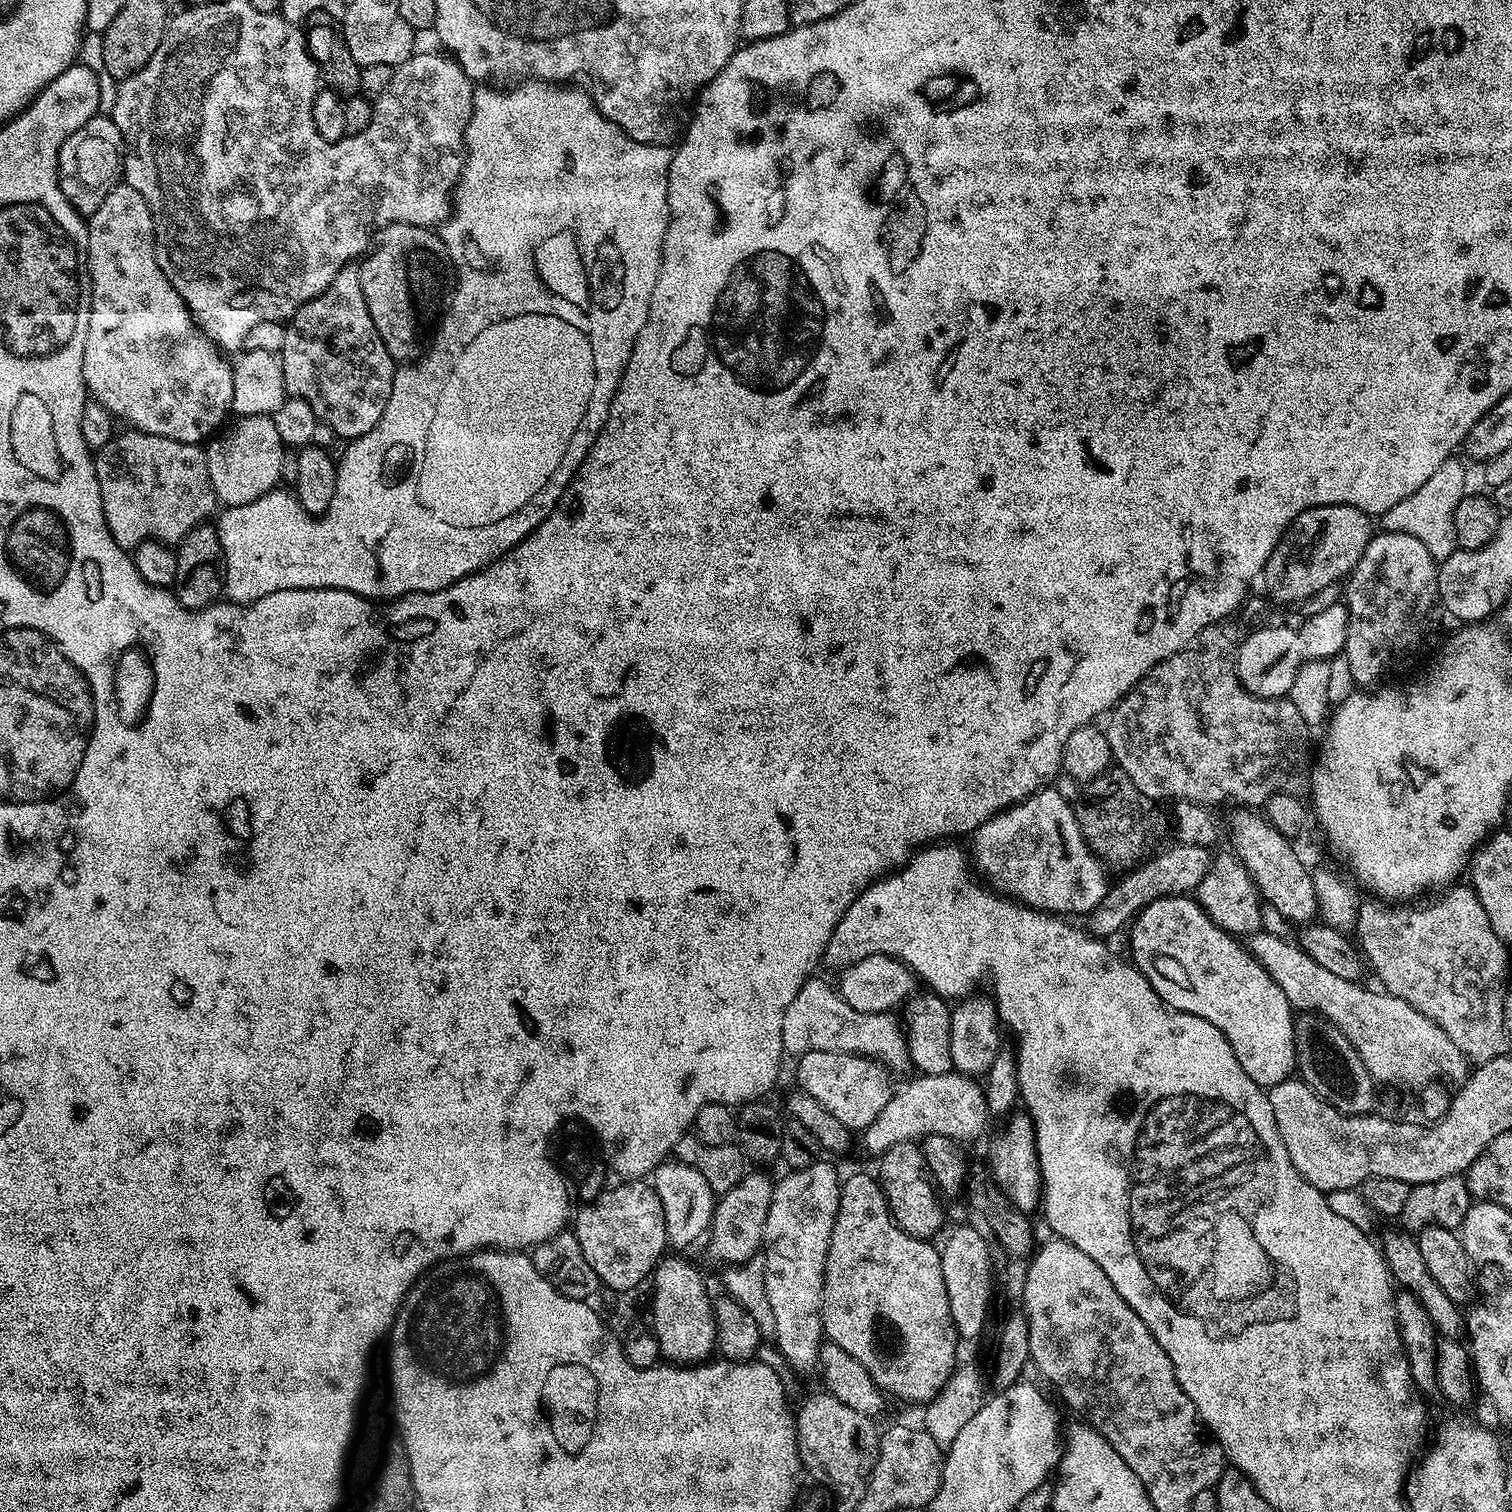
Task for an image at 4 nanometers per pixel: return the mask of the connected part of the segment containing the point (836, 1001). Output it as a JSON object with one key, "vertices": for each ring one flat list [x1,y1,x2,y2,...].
{"vertices":[[809,978,798,990,794,1002,786,1010,782,1018,782,1042,785,1053,803,1054,805,1052,817,1052,826,1050,827,1052,855,1052,858,1056,871,1056,879,1058,889,1069,908,1068,910,1061,908,1058,908,1041,904,1038,904,1030,899,1019,895,1020,892,1012,859,1012,854,1010,842,999,839,991,832,988,824,980]]}

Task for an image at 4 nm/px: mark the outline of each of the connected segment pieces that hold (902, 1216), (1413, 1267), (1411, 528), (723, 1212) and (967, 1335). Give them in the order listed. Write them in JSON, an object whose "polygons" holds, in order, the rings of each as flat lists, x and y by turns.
{"polygons":[[[904,1140,898,1146,890,1146,879,1157,878,1179,888,1200,888,1210,893,1220,906,1234,917,1236,920,1240,932,1240,935,1232,944,1224,944,1208,940,1205,941,1193,928,1173,926,1159,919,1143]],[[1395,1227,1386,1229,1381,1234,1380,1240,1378,1239,1378,1247,1380,1253,1384,1255,1384,1265,1388,1268,1389,1276,1403,1291,1412,1292,1418,1297,1426,1314,1431,1318,1432,1325,1445,1341,1459,1341,1466,1332,1465,1309,1459,1303,1452,1301,1450,1296,1438,1286,1438,1283,1434,1282,1434,1278,1427,1270,1425,1259,1422,1258,1417,1237,1403,1227]],[[1453,456,1442,462,1438,470,1434,470,1434,474,1414,494,1408,495,1390,510,1384,511,1378,518,1379,527,1385,532,1410,534,1426,546,1437,562,1445,560,1457,550,1454,510,1467,492,1466,470,1459,457]],[[748,1170,745,1171,744,1177,738,1182,738,1186,734,1186,730,1191,723,1193,716,1201,716,1208,712,1211,712,1226,710,1229,710,1237,708,1248,712,1252,717,1252,724,1260,729,1260,729,1265,739,1266,753,1259,757,1255,756,1252,761,1251,764,1244,764,1231,766,1230,766,1216,770,1210,772,1202,772,1192,774,1189,774,1180,767,1176,764,1170]],[[956,1228,940,1248,942,1278,946,1278,946,1294,950,1302,950,1314,956,1327,957,1337,964,1342,972,1339,984,1328,988,1320,988,1302,994,1288,994,1272,988,1261,988,1244,976,1228]]]}

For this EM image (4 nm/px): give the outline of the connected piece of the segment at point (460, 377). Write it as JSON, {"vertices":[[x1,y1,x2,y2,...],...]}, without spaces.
{"vertices":[[531,78,509,87,512,88,509,92,495,92,492,88,495,87,480,86,475,89,472,98,472,117,468,123,468,133,464,136,466,145,464,173,461,174,460,183,456,186,454,207,451,209,448,219,438,228,438,235,442,238,448,253,452,255,455,275,456,272,460,275,460,281,456,284,456,293,453,296,451,293,450,303,439,321,439,324,441,323,440,328,438,324,438,331,435,333,428,351,419,360,397,367,396,377,392,379,390,398,386,402,386,410,382,410,382,418,378,418,374,430,370,430,358,439,351,441,347,445,348,449,341,456,338,456,332,507,324,513,322,518,311,516,309,512,305,512,295,495,283,496,280,490,270,491,248,505,234,505,223,509,222,512,224,513,220,516,220,524,218,523,220,551,222,553,222,592,231,603,249,604,255,600,259,601,266,598,268,594,276,594,278,590,290,590,291,588,337,588,338,590,353,592,355,596,367,596,369,600,375,602,383,601,385,598,408,596,411,592,435,594,438,590,442,590,470,574,482,571,486,565,497,563,500,557,509,552,519,540,530,535,556,509,558,501,564,499,564,491,567,490,569,482,575,478,580,463,586,458,588,451,595,446,598,434,604,429,604,423,608,421,608,411,612,405,612,399,617,388,620,387,621,378,624,376,624,367,628,365,628,359,634,350,634,342,638,338,642,326,646,326,648,321,648,307,652,301,654,286,658,282,660,263,664,260,662,250,670,219,668,214,668,171,672,165,673,149,668,146,643,144,627,136,618,125,610,122,600,113,587,91,575,92,572,89,575,87,572,86,557,86,552,82,541,82]]}

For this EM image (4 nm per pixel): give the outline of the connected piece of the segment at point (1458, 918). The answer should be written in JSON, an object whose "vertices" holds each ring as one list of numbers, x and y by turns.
{"vertices":[[1457,883,1455,886,1449,887,1445,896,1440,896,1437,900,1432,900,1429,904,1404,904,1408,902,1386,902,1383,899,1368,898,1359,905,1356,913,1356,924,1354,927,1355,939,1358,941,1358,947,1361,953,1366,957,1367,963,1376,970,1377,976,1380,978,1383,991,1389,996,1397,996,1402,998,1402,1002,1410,1002,1410,1006,1414,1006,1414,1010,1418,1010,1418,1014,1426,1014,1426,1018,1430,1018,1430,1022,1434,1022,1442,1029,1452,1042,1460,1050,1462,1050,1469,1061,1483,1062,1493,1060,1496,1056,1505,1055,1506,1049,1509,1047,1510,1041,1504,1037,1504,1019,1502,1018,1502,1002,1504,1001,1504,989,1508,976,1508,952,1503,940,1498,938,1498,934,1494,934,1494,930,1490,926,1490,918,1486,918,1486,910,1482,910,1482,902,1478,902,1476,892,1467,883]]}

